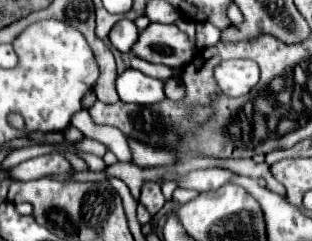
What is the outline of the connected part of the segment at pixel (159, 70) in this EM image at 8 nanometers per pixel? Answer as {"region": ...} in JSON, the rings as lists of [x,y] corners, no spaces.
{"region":[[[132,57],[130,65],[132,68],[138,69],[144,74],[157,79],[162,79],[162,81],[168,81],[170,77],[174,77],[174,73],[180,71],[180,69],[172,69],[172,67],[165,65],[153,64],[138,57]]]}

